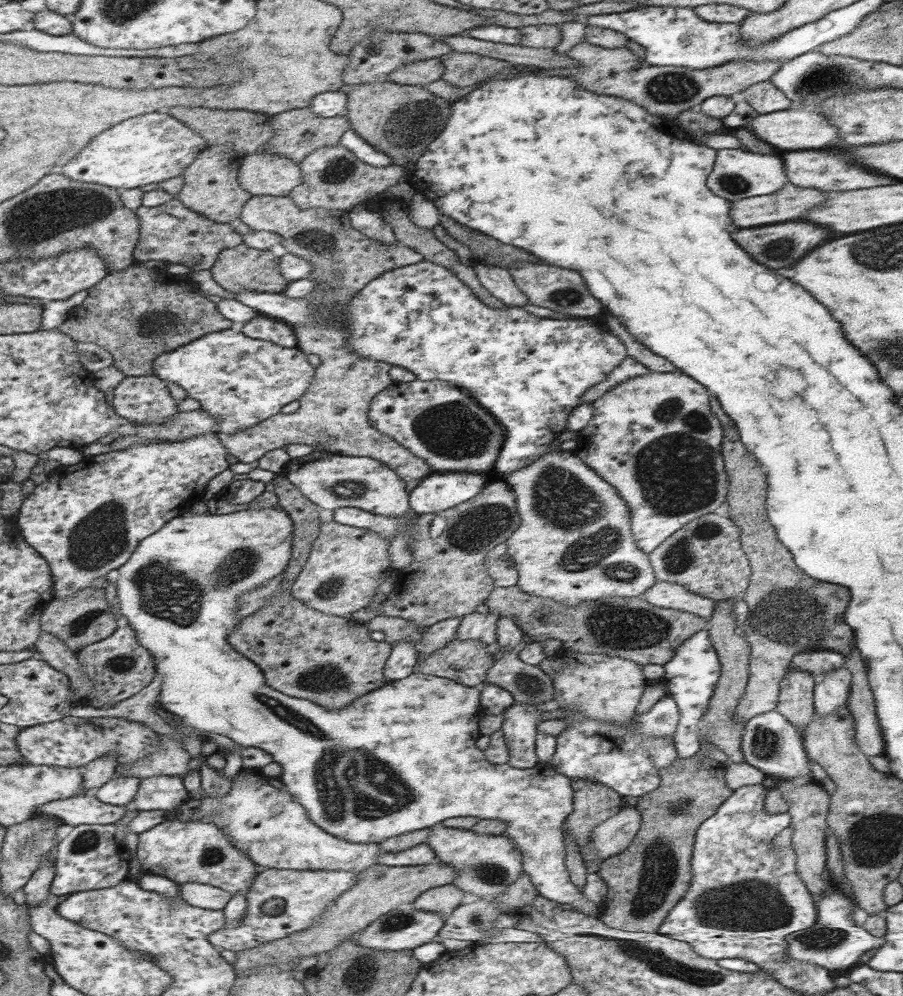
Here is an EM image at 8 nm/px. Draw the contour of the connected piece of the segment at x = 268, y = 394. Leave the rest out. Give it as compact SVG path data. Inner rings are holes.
M240 327L213 332L178 350L166 352L156 360L154 369L165 381L186 388L190 397L199 400L206 412L214 414L219 421L216 429L219 434L238 434L277 416L284 411L285 406L304 398L317 376L317 367L310 363L308 353L299 346L286 348L269 340L246 336Z

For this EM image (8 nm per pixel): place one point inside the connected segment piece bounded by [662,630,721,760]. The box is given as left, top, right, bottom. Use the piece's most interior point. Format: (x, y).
(692, 675)

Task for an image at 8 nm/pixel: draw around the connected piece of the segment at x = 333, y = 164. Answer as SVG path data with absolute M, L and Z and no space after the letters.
M342 144L316 150L302 164L306 176L306 186L310 190L312 206L326 206L334 211L350 211L370 198L386 193L386 189L396 185L402 178L409 178L406 168L391 165L389 168L375 168L359 160L350 148Z

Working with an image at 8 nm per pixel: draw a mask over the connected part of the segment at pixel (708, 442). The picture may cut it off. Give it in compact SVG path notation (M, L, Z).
M652 372L614 386L592 404L591 422L577 434L576 456L618 490L633 509L633 536L646 553L660 547L685 524L714 513L728 500L729 474L722 458L724 430L710 410L711 394L705 385L683 372Z

